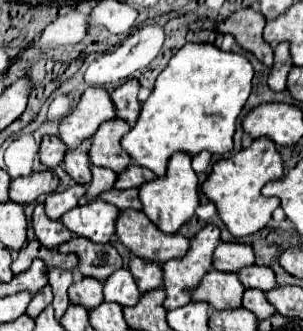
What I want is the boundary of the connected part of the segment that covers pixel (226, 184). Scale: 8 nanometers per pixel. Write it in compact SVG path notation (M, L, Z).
M255 139L247 149L241 149L229 159L221 159L213 165L209 177L201 185L203 193L217 205L219 215L227 229L233 233L233 237L245 237L251 233L257 233L263 229L273 211L279 207L281 201L277 197L265 197L261 195L261 189L267 181L277 181L283 177L283 159L281 153L277 151L277 145L267 139Z

